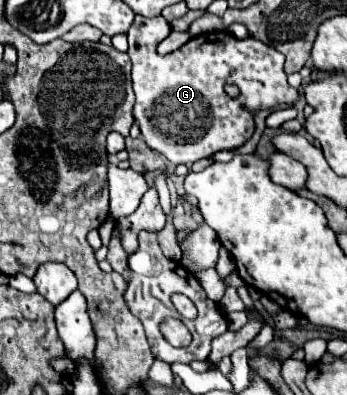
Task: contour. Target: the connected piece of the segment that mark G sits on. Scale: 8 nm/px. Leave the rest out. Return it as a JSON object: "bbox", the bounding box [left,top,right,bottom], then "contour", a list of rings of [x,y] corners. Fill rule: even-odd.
{"bbox":[128,17,300,165],"contour":[[[136,17],[128,29],[128,55],[132,61],[132,75],[134,75],[134,117],[140,125],[144,141],[148,147],[162,153],[174,165],[192,165],[198,159],[212,157],[222,149],[238,149],[248,141],[248,135],[254,133],[254,111],[262,109],[262,103],[286,103],[292,99],[290,95],[300,95],[298,89],[290,87],[286,81],[286,73],[282,69],[284,57],[274,47],[254,39],[236,39],[232,33],[226,31],[212,31],[190,39],[178,50],[158,55],[158,43],[168,37],[170,25],[168,21],[158,17]],[[236,85],[240,89],[238,97],[230,97],[224,87]]]}

